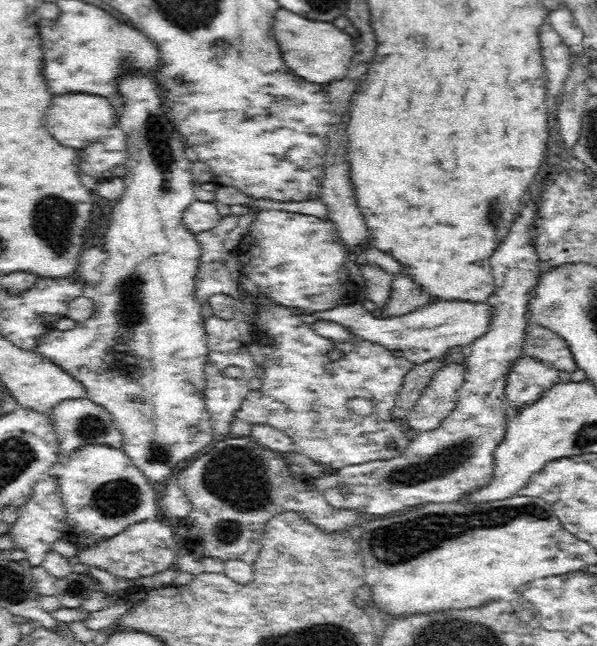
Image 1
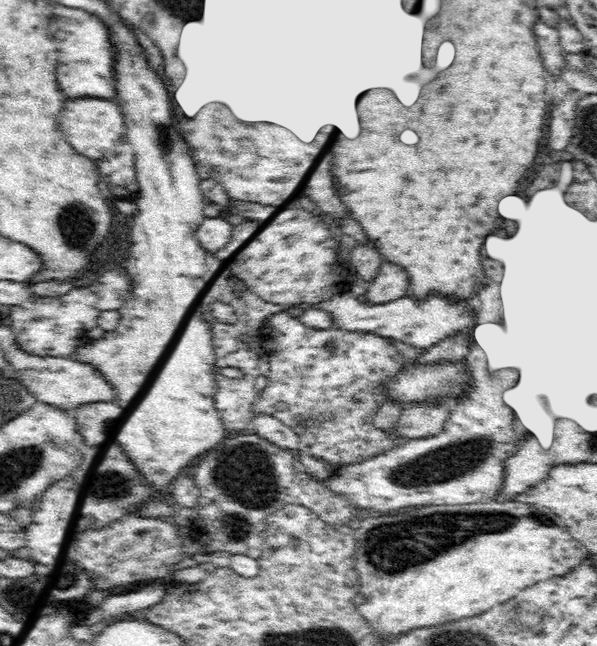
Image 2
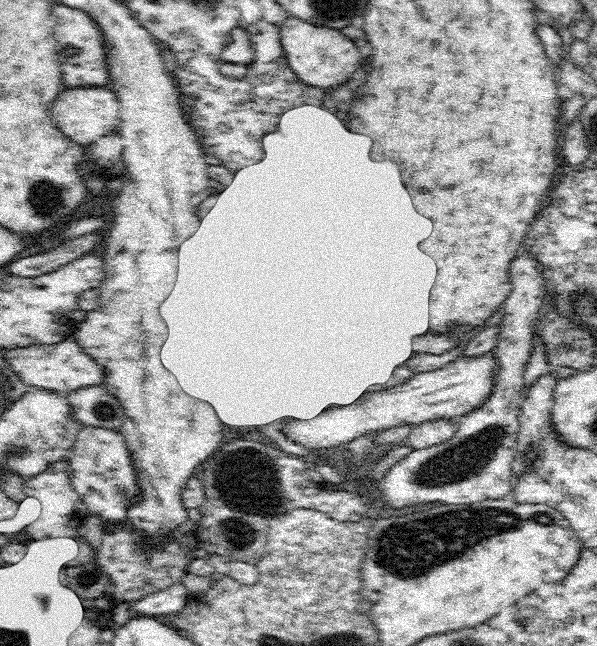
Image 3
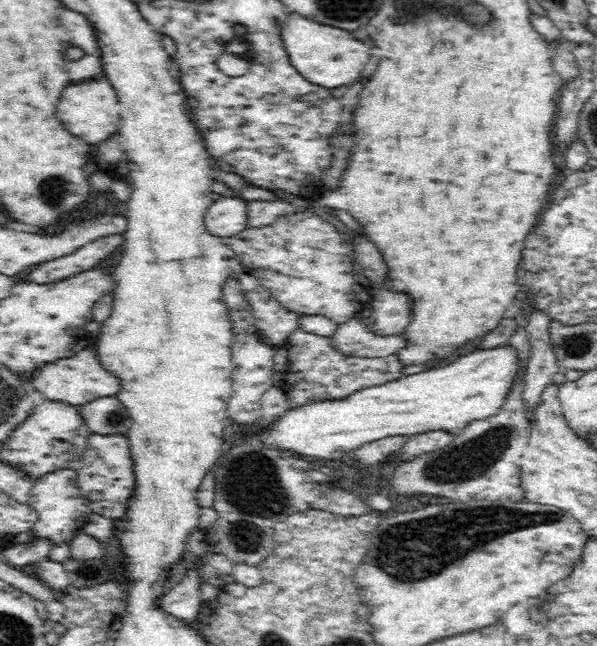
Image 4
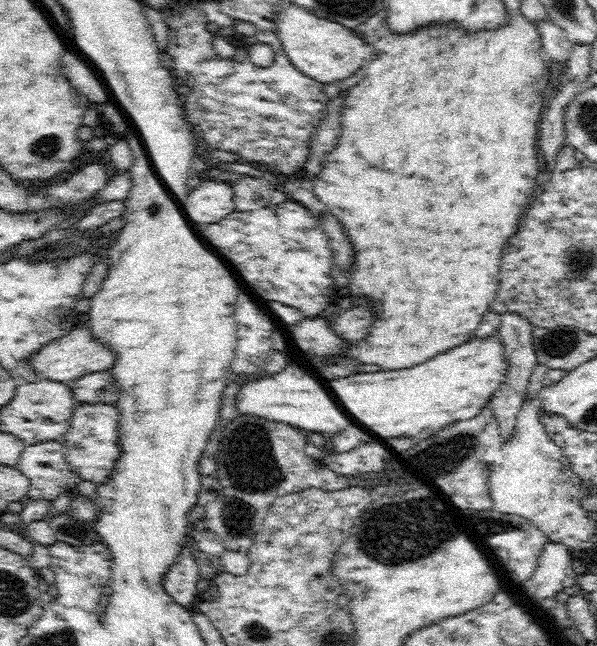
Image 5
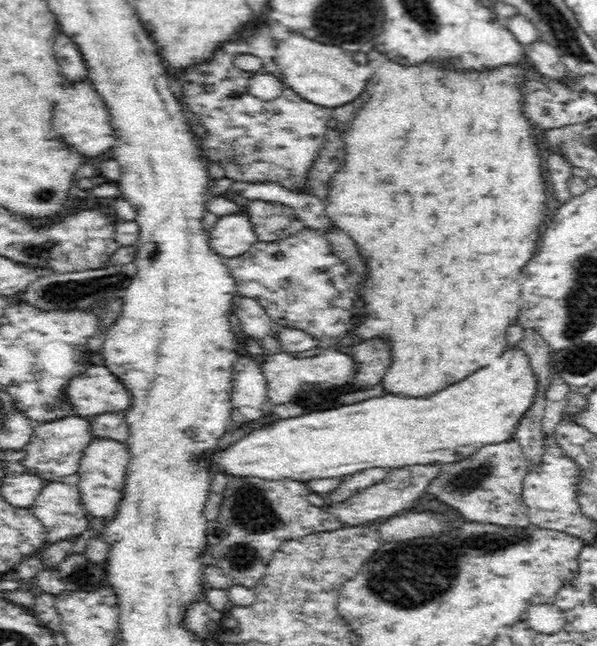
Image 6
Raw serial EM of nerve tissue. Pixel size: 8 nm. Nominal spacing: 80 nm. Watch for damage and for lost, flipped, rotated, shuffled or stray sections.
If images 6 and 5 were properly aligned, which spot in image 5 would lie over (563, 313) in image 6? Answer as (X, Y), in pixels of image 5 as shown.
(549, 296)

